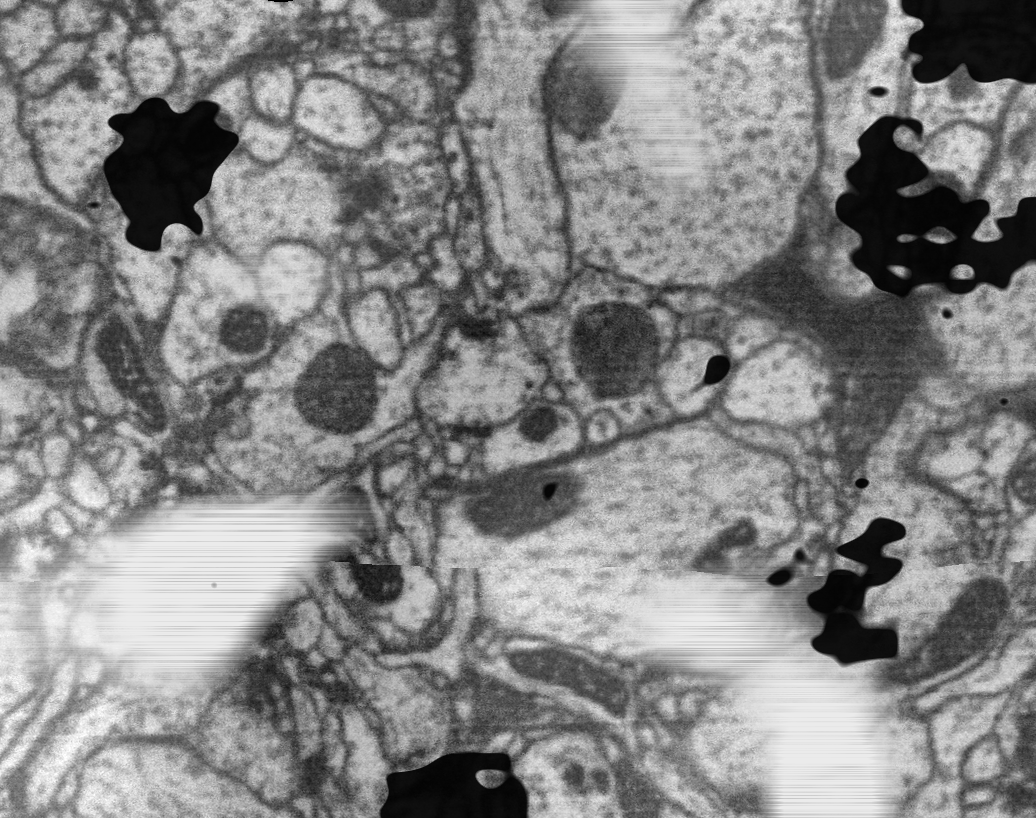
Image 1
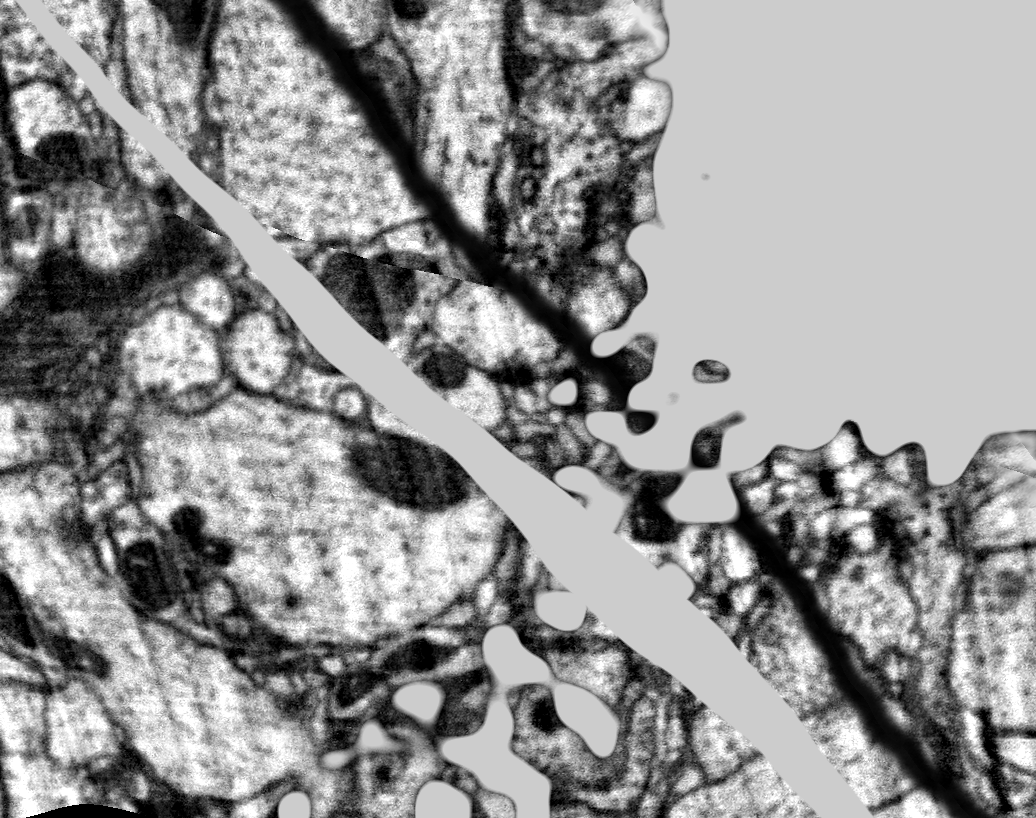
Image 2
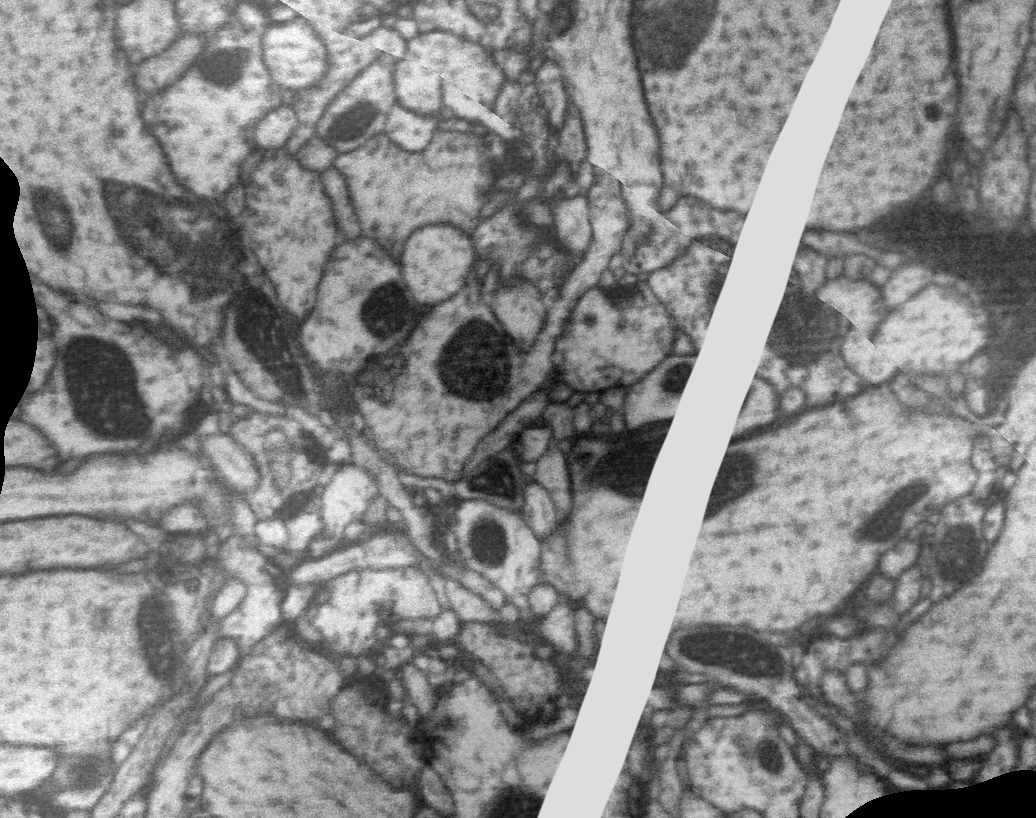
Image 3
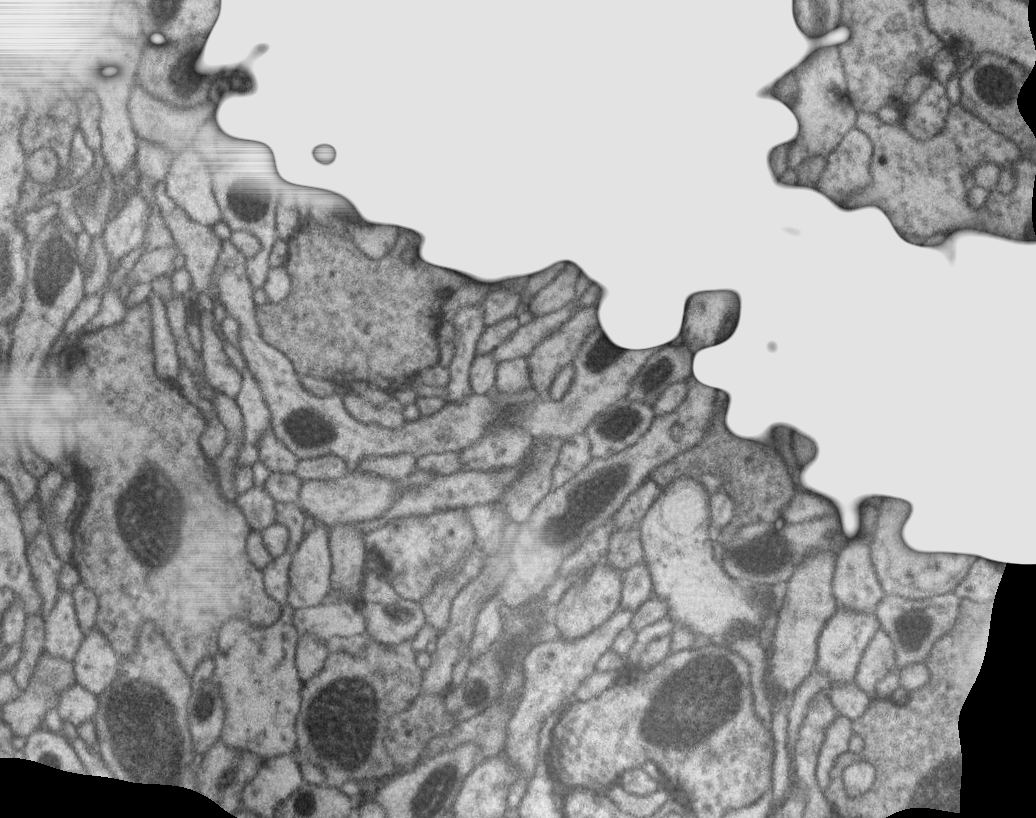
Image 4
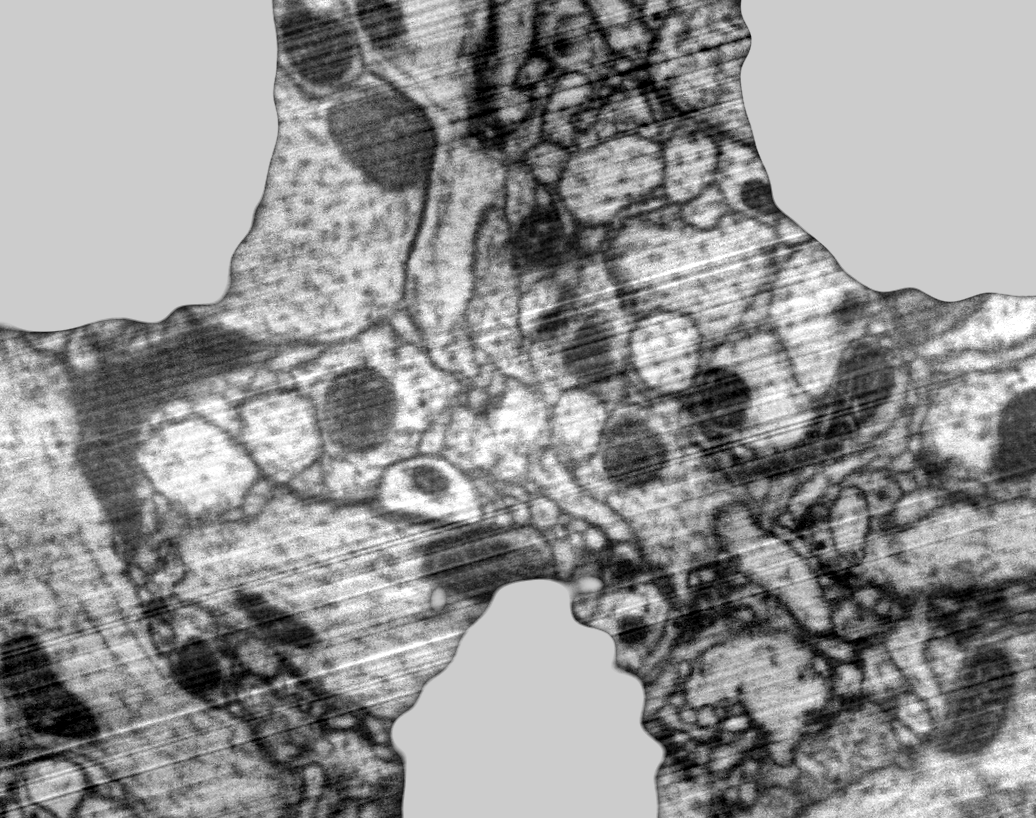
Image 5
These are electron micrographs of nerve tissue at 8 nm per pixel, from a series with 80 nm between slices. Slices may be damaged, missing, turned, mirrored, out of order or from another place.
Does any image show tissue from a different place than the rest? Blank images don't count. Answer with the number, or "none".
4

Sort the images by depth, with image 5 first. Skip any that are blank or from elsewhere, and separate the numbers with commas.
5, 3, 1, 2

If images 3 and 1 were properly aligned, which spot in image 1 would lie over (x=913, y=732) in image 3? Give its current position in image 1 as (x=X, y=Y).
(x=749, y=767)

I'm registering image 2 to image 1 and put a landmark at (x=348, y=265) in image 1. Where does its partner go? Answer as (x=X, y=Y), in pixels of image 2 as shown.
(x=616, y=271)

